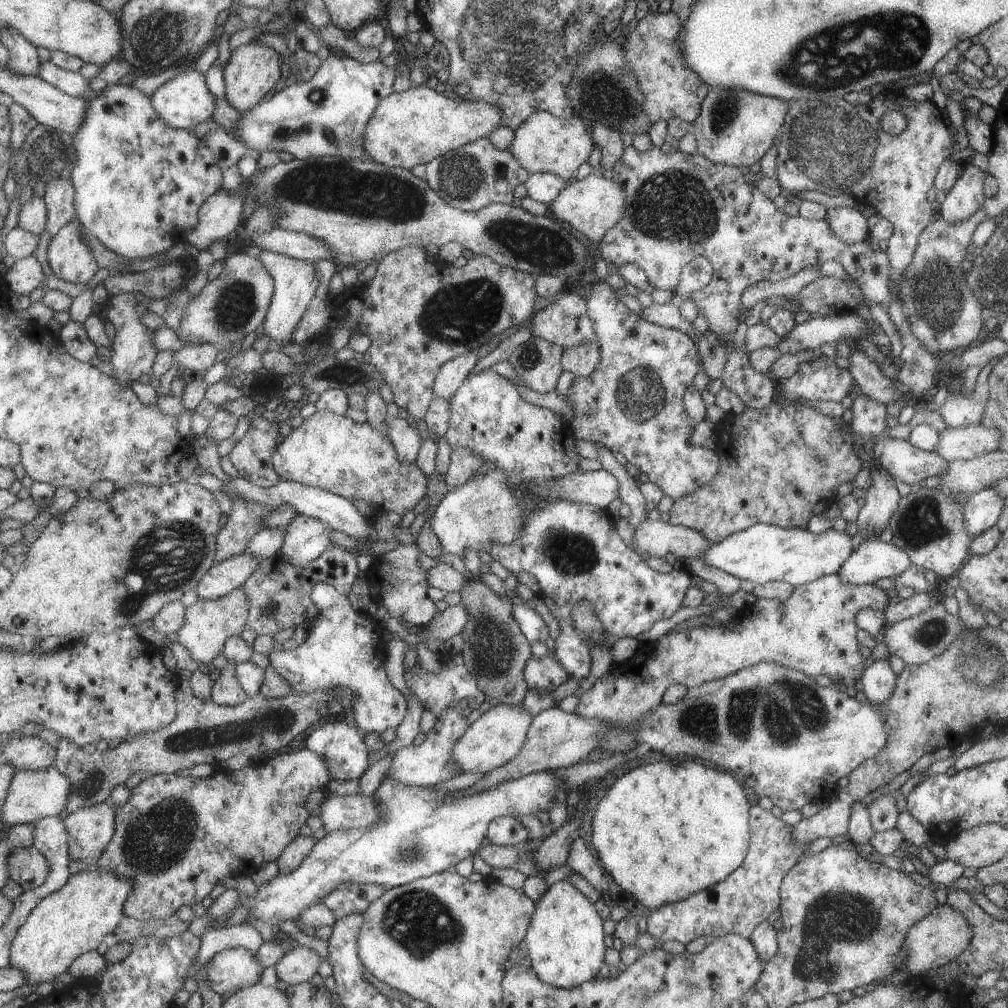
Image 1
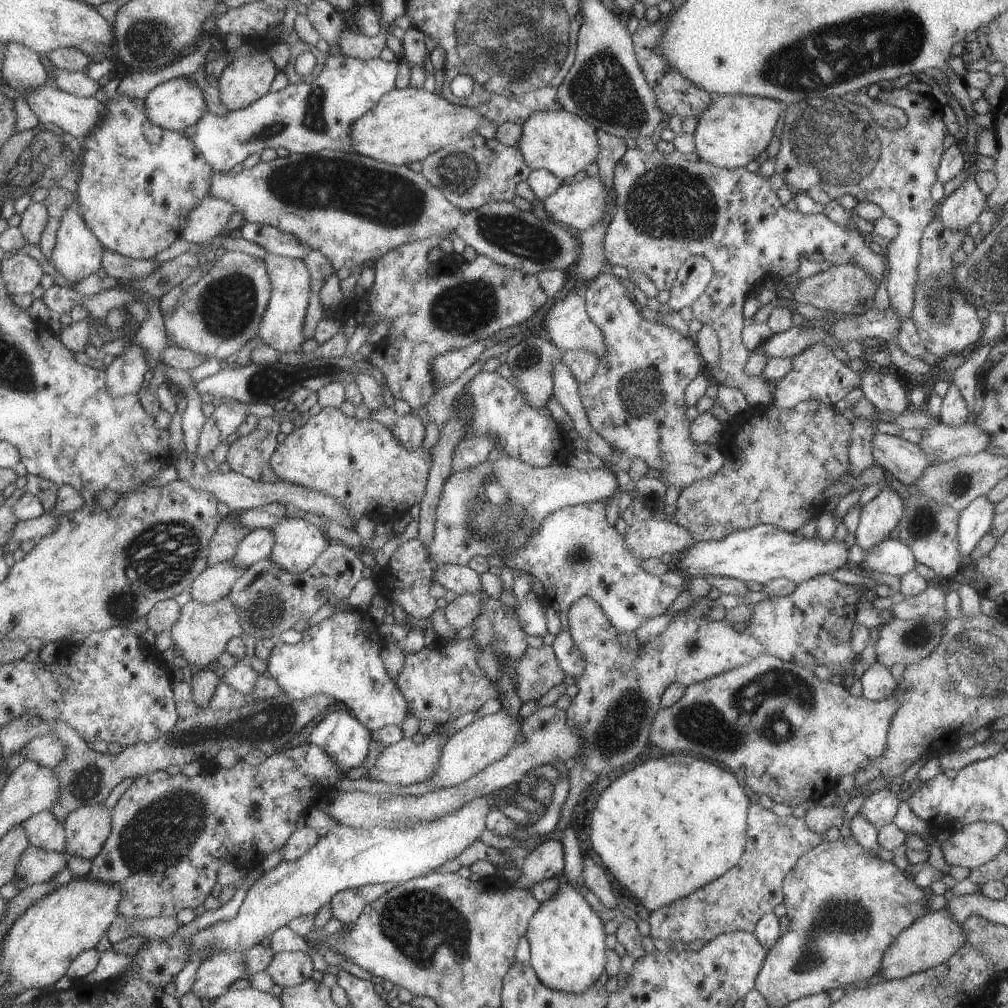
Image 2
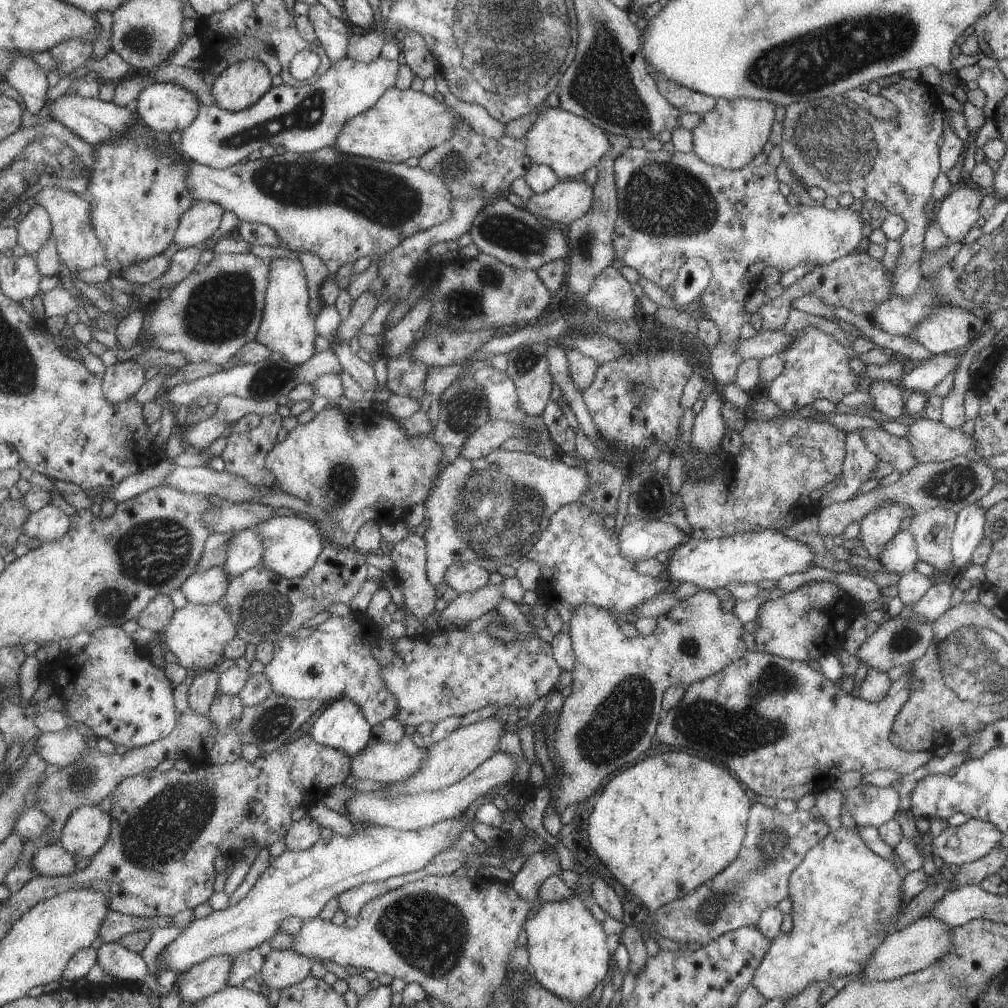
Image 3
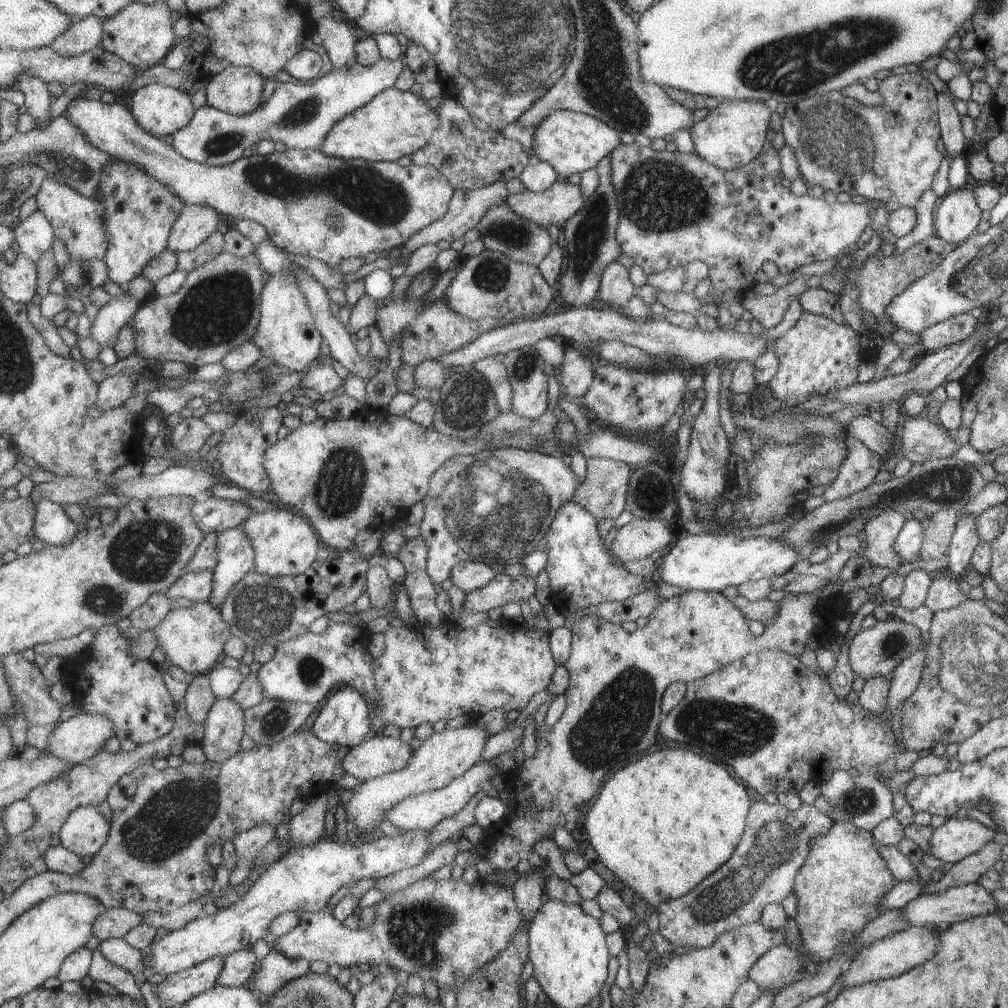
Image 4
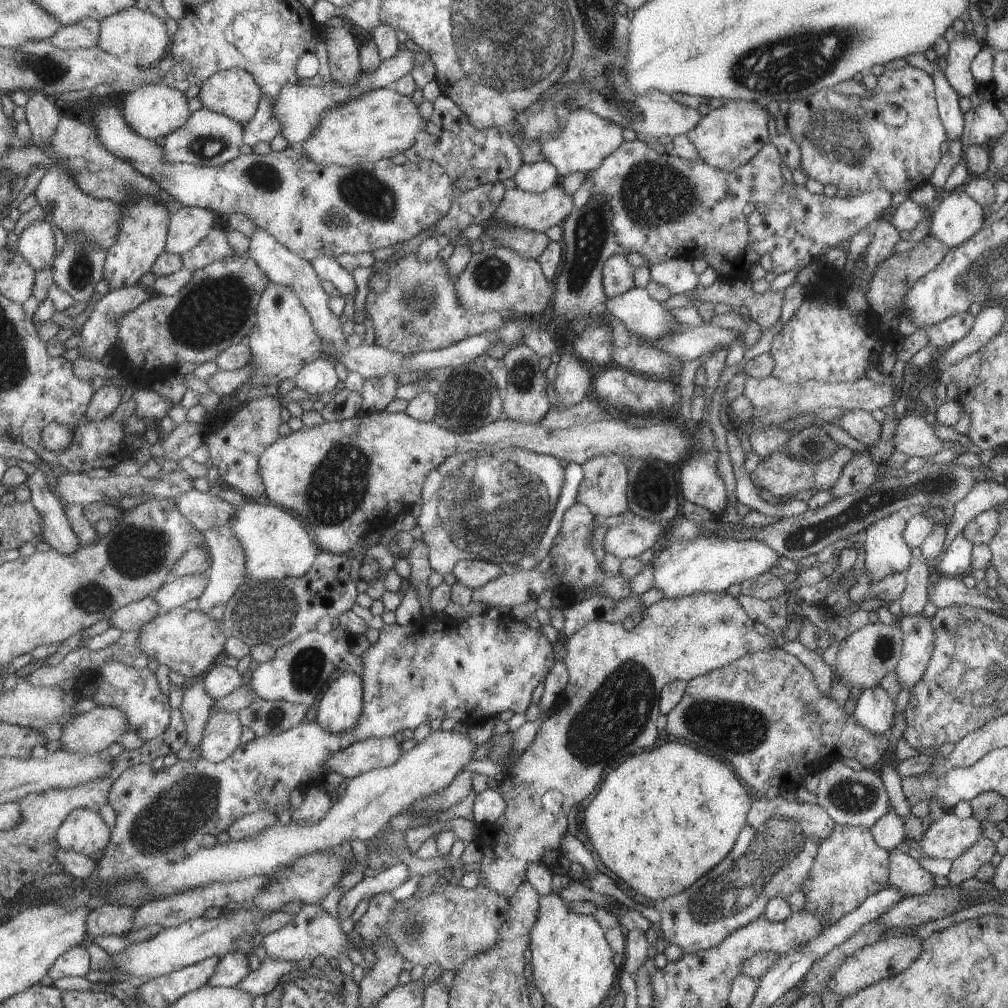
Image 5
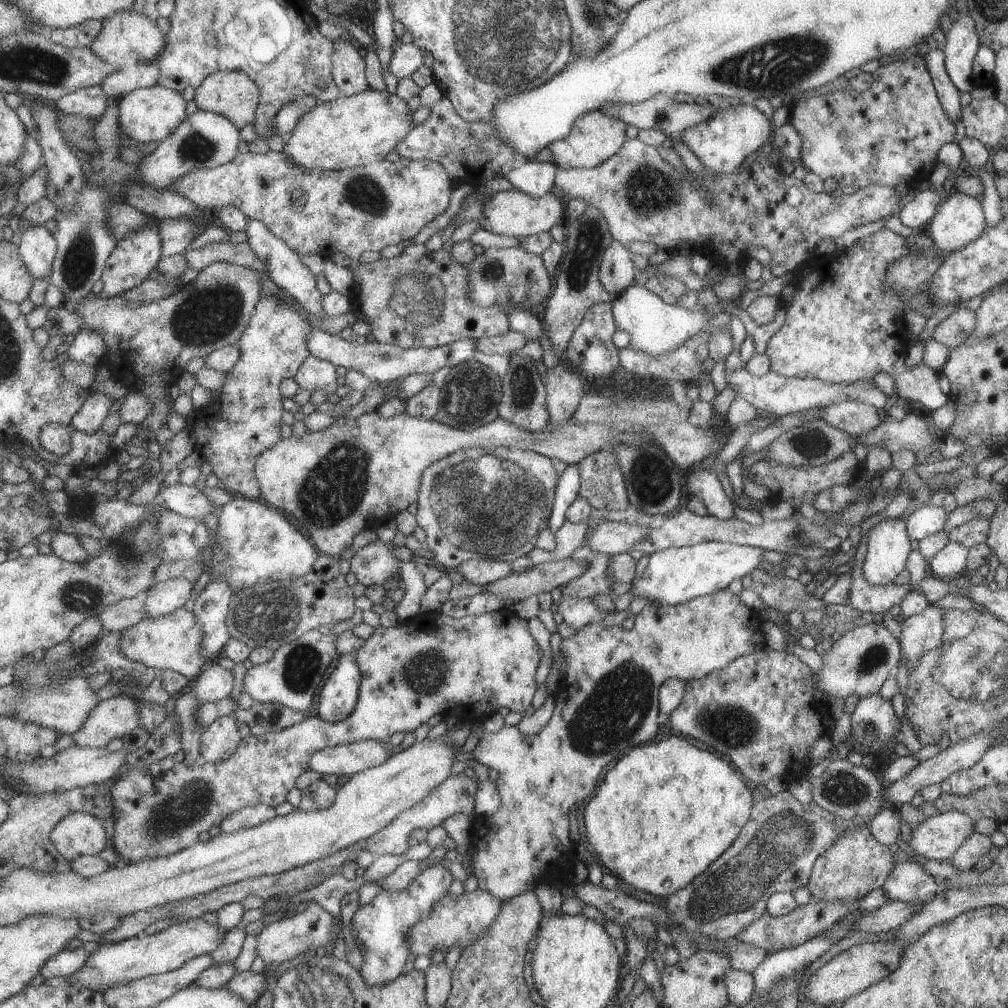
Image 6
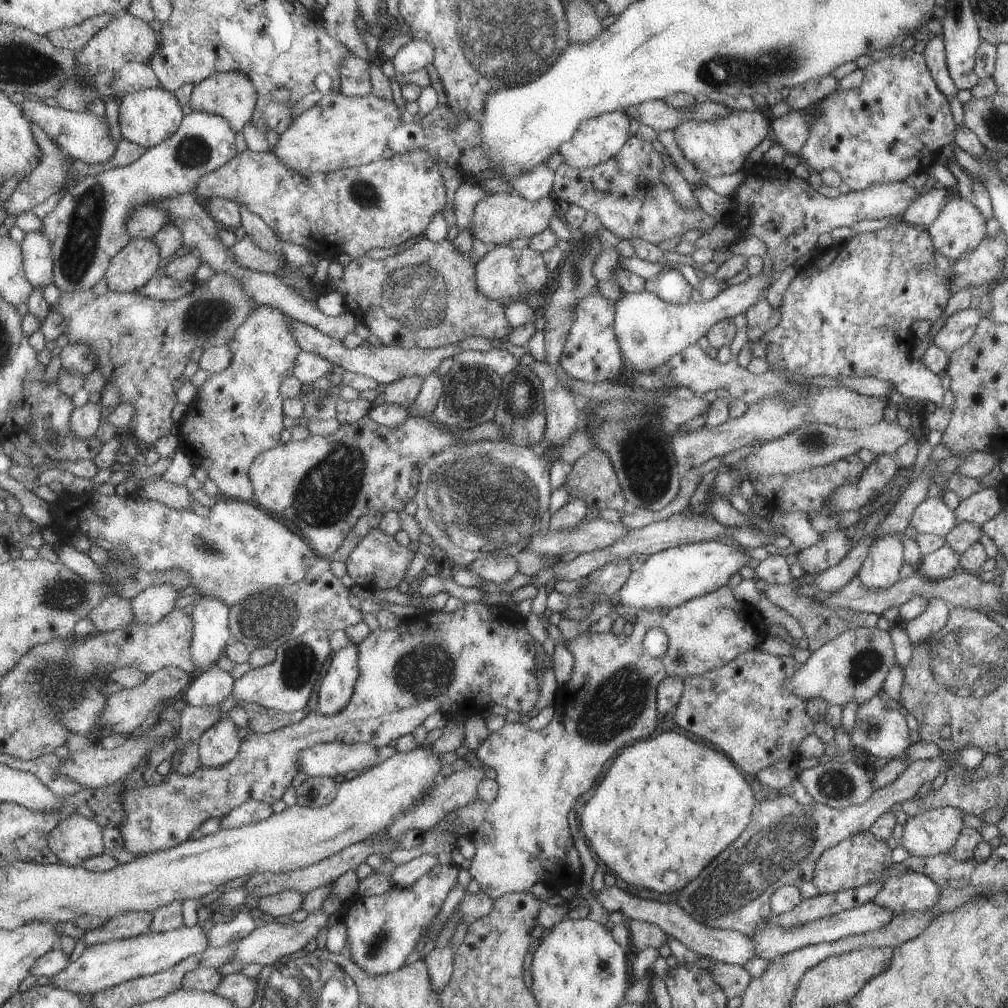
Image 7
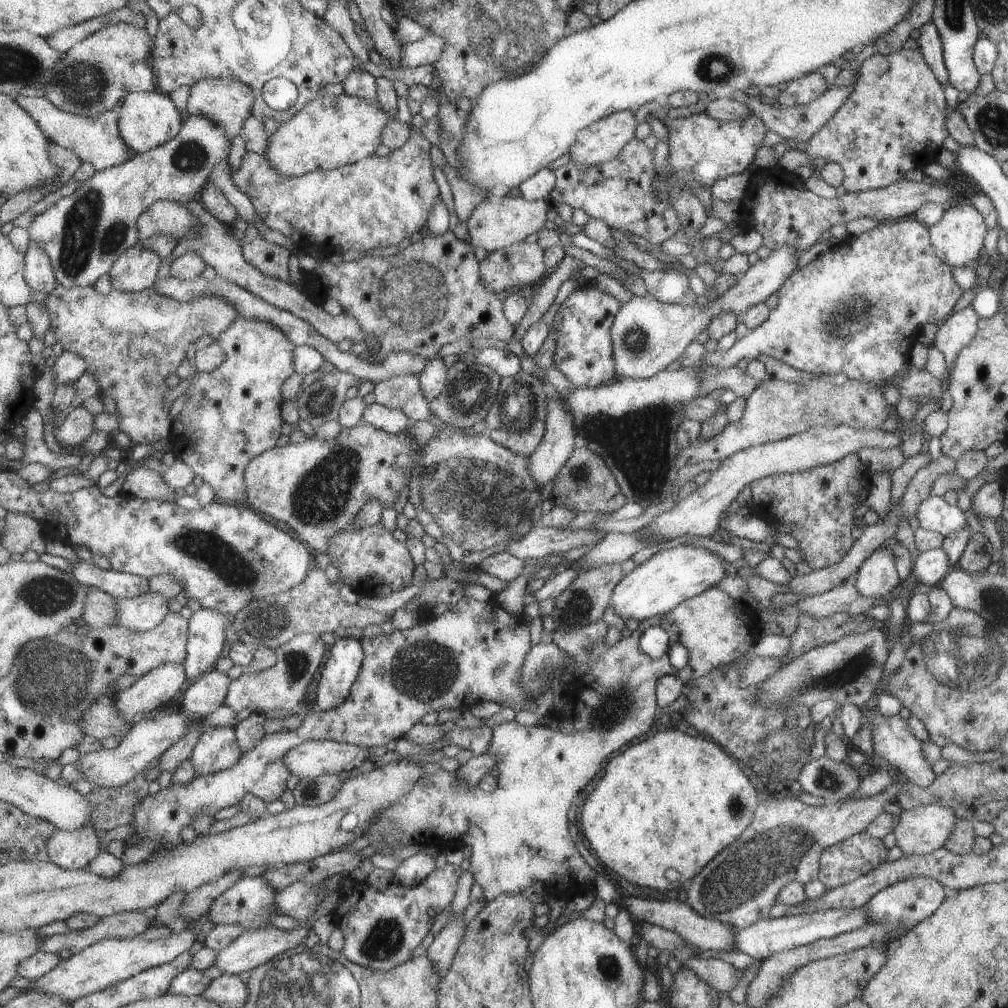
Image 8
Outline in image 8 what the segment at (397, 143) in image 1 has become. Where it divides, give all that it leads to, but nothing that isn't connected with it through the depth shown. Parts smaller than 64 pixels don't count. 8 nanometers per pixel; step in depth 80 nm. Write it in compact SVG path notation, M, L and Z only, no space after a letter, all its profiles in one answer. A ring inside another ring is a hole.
M341 92L338 96L318 95L305 103L293 116L288 119L278 119L275 131L268 137L268 143L263 155L268 163L281 176L301 176L314 171L336 169L343 165L356 163L373 155L373 151L381 144L383 127L391 122L386 110L377 100L366 101L362 98L347 96Z

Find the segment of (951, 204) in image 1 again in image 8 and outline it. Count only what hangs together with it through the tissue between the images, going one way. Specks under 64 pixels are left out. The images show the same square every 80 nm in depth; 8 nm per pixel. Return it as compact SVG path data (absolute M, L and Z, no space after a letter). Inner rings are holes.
M962 200L955 206L950 206L943 211L941 218L932 224L928 231L930 233L930 243L934 247L935 256L939 257L946 265L964 266L965 262L973 261L977 256L983 234L985 234L985 224L981 214L969 202Z

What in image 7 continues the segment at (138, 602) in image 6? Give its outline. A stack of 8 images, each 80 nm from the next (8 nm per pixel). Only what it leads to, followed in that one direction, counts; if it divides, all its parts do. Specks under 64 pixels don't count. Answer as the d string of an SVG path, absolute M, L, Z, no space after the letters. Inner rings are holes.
M119 594L110 595L94 608L88 616L96 628L96 632L106 633L131 624L136 618L134 600Z

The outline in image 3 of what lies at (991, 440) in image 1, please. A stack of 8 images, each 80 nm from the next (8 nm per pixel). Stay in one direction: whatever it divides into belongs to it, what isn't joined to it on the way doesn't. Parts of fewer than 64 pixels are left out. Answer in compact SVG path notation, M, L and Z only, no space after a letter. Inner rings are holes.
M918 416L907 425L906 438L919 463L940 463L974 450L973 434L966 434L960 427L949 428L941 421L930 421Z

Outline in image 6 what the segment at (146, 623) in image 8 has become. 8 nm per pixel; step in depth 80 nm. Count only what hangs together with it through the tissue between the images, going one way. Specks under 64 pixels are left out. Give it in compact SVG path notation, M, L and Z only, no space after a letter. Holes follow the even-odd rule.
M169 579L159 581L147 592L146 611L147 617L160 617L171 614L177 607L183 607L190 598L189 592L194 587L194 582L185 579Z

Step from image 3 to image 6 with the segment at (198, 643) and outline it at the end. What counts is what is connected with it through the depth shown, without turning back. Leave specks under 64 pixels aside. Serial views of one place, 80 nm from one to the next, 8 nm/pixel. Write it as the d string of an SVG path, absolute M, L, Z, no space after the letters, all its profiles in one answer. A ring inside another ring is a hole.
M177 607L171 614L147 617L123 631L122 651L125 656L144 662L156 671L171 669L191 682L209 662L202 652L202 624L193 612Z

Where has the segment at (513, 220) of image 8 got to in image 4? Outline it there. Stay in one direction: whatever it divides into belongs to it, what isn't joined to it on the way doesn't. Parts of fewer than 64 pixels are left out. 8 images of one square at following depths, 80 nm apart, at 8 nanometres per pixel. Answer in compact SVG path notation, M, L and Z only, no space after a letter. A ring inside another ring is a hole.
M557 180L544 191L524 190L519 194L508 194L506 205L516 215L525 217L542 227L547 224L560 226L585 203L579 184L567 180Z

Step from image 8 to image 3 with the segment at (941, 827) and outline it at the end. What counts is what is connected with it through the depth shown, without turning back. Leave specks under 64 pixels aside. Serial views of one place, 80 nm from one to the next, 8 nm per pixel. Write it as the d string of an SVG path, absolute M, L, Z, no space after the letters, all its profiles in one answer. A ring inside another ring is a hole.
M970 818L960 826L949 826L941 831L939 836L933 838L932 854L941 858L943 863L962 865L973 863L987 855L1003 836L1002 832L995 828L994 824L979 819Z

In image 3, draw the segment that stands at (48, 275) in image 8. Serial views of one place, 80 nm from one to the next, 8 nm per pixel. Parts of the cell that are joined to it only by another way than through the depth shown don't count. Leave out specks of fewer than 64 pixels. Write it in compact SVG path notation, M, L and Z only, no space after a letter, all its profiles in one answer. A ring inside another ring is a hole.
M34 204L18 223L21 246L28 254L37 256L47 239L53 235L53 227L49 211L42 204Z

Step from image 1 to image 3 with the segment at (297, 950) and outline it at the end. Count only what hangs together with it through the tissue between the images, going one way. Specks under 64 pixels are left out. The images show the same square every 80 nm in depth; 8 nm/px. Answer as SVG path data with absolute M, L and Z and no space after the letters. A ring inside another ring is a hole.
M271 949L259 971L263 984L275 994L286 986L301 982L309 975L312 963L313 960L291 949Z

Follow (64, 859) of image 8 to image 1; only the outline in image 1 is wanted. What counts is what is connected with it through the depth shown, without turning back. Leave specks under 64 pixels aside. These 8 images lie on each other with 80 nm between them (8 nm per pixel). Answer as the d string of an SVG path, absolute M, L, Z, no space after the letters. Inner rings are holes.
M99 803L63 818L70 834L70 855L95 866L117 832L116 809Z

